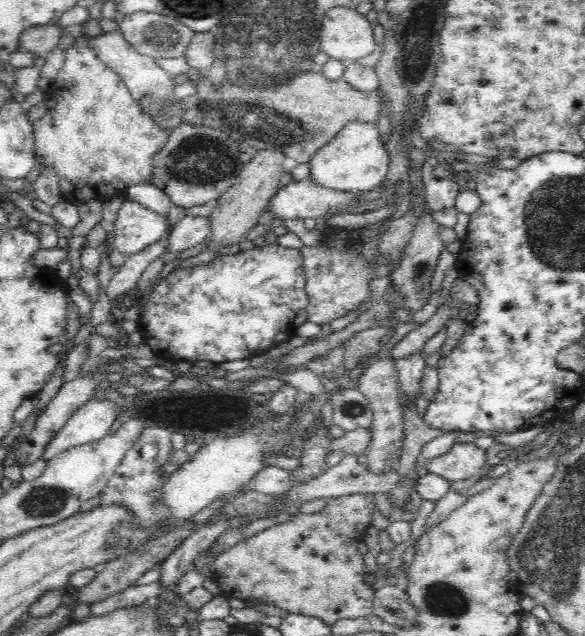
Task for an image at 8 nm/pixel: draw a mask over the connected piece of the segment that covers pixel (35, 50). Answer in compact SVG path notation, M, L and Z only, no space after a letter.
M44 24L26 28L21 34L20 46L36 55L40 60L60 44L61 26Z

